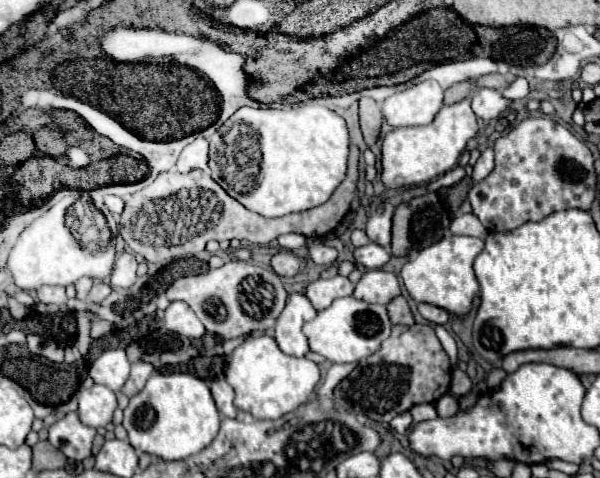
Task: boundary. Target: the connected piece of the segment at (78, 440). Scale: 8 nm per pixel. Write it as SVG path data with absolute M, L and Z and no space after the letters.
M68 412L64 418L54 422L48 428L48 442L58 448L66 458L70 460L84 460L92 452L92 440L96 436L96 430L90 426L84 426L76 412Z

